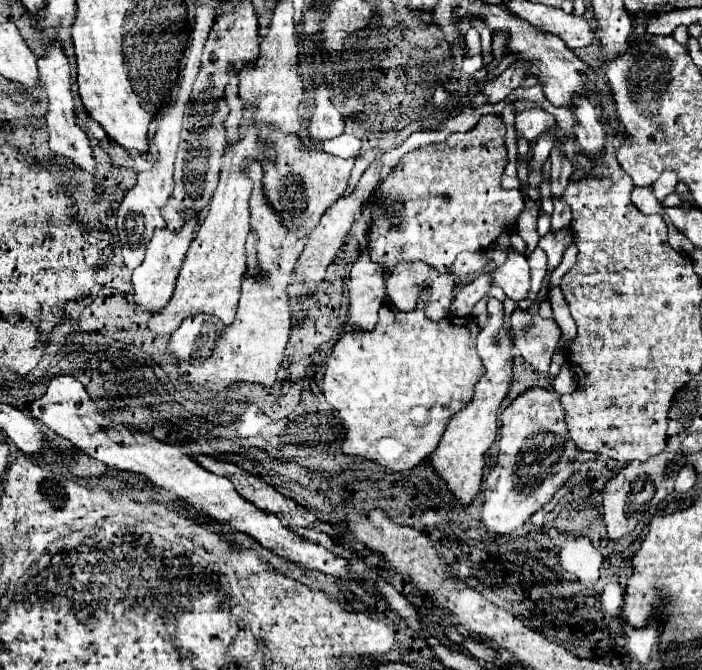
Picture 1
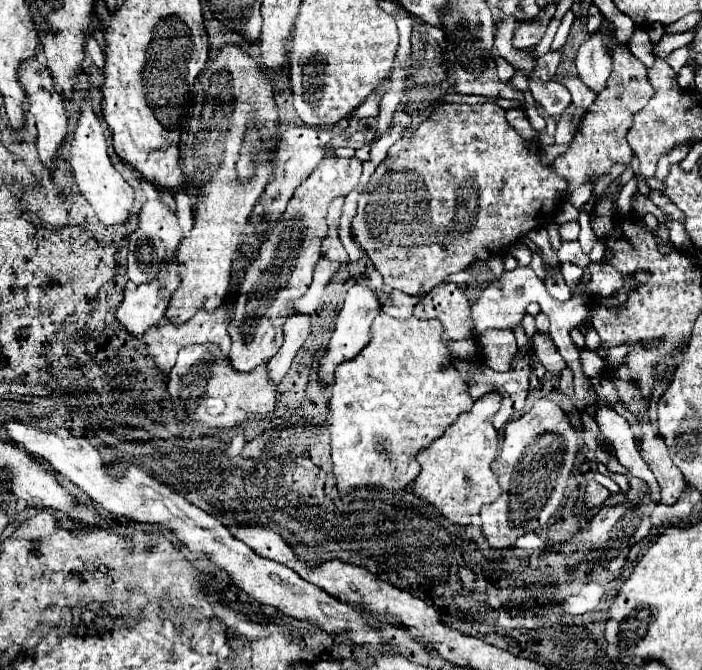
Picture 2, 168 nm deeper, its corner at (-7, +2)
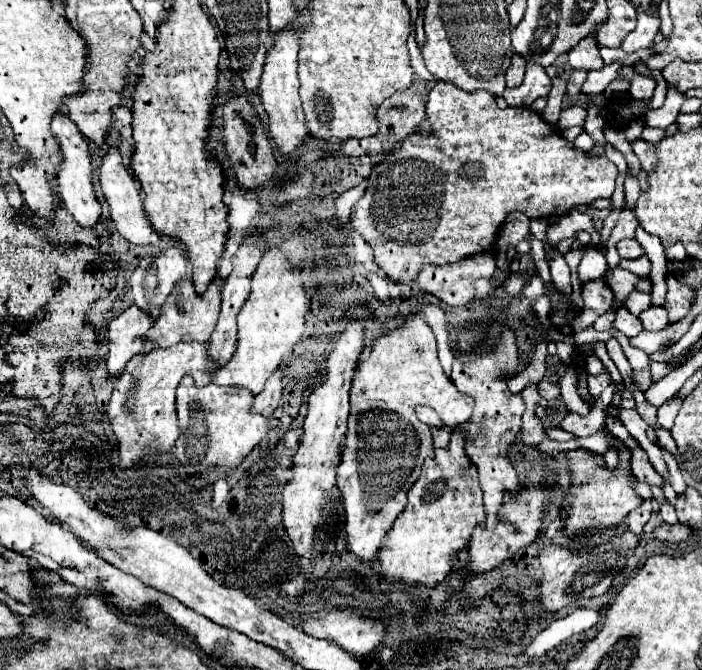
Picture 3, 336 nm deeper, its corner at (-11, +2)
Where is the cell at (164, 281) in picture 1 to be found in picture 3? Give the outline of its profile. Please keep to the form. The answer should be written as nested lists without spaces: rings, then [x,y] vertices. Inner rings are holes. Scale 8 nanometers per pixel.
[[[134,305],[126,309],[120,317],[110,321],[110,327],[108,327],[110,353],[106,359],[108,379],[116,379],[134,355],[146,355],[142,351],[154,349],[150,341],[148,343],[144,341],[144,335],[152,325],[154,325],[154,319]]]

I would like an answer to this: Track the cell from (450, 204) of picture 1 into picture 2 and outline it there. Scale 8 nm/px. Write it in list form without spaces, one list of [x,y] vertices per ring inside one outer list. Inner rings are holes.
[[[476,103],[476,105],[440,105],[436,108],[428,119],[424,119],[420,123],[420,127],[416,129],[412,143],[408,145],[406,151],[402,151],[398,157],[386,157],[376,171],[372,173],[360,201],[358,201],[358,213],[352,221],[352,233],[354,237],[360,241],[360,247],[366,251],[366,255],[372,259],[376,271],[382,275],[384,283],[390,285],[392,289],[400,289],[408,295],[416,295],[420,291],[420,287],[428,281],[428,279],[446,279],[450,273],[462,271],[466,269],[470,263],[474,263],[476,259],[490,259],[496,257],[504,247],[520,241],[528,231],[532,231],[536,225],[544,227],[548,225],[548,221],[552,219],[552,215],[556,215],[558,209],[558,195],[566,189],[566,183],[562,177],[558,177],[554,173],[552,167],[546,167],[540,163],[538,159],[538,149],[536,145],[530,145],[528,141],[524,141],[516,129],[506,121],[506,111],[496,105],[496,103]]]

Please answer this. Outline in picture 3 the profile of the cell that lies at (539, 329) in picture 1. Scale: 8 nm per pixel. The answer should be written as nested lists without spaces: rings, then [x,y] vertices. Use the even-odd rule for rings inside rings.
[[[540,381],[540,383],[538,383],[538,393],[540,393],[540,397],[544,397],[546,401],[556,399],[556,397],[560,397],[560,385],[552,385],[550,381]]]

